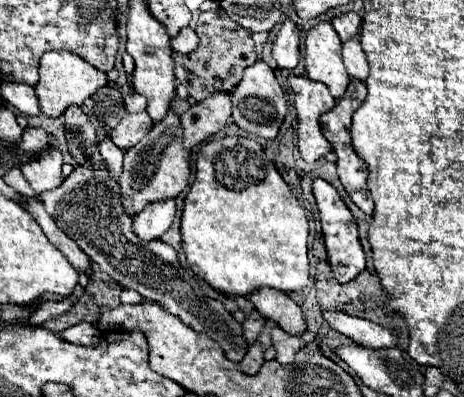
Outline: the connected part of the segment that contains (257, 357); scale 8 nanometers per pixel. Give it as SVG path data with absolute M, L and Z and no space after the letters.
M254 342L254 344L248 348L244 360L240 362L240 370L242 370L244 374L250 374L250 376L252 376L252 374L256 374L256 372L260 370L262 362L264 362L264 350L262 350L260 342Z

